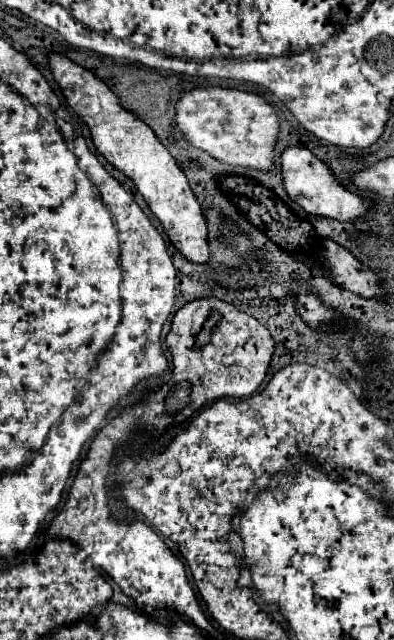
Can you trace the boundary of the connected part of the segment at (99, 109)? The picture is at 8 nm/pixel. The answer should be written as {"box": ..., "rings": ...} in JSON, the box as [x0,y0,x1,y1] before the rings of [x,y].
{"box":[49,55,209,263],"rings":[[[49,55],[49,65],[55,75],[57,85],[67,97],[69,107],[87,123],[91,129],[93,145],[97,151],[119,171],[131,177],[151,207],[151,211],[161,221],[165,233],[171,243],[193,263],[207,263],[209,259],[209,243],[207,243],[207,225],[201,213],[201,205],[197,203],[193,191],[189,189],[185,173],[179,169],[169,151],[155,137],[153,129],[147,127],[139,117],[125,111],[119,105],[115,93],[91,71],[79,67],[77,63],[65,59],[63,55]]]}

